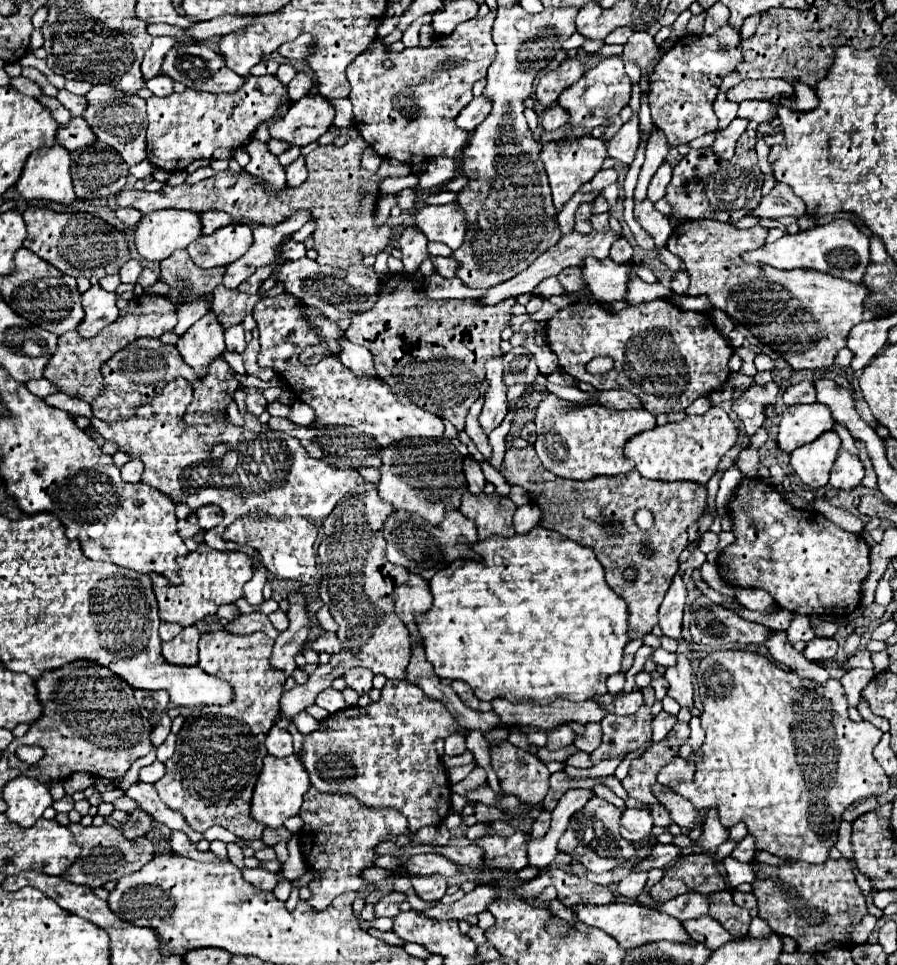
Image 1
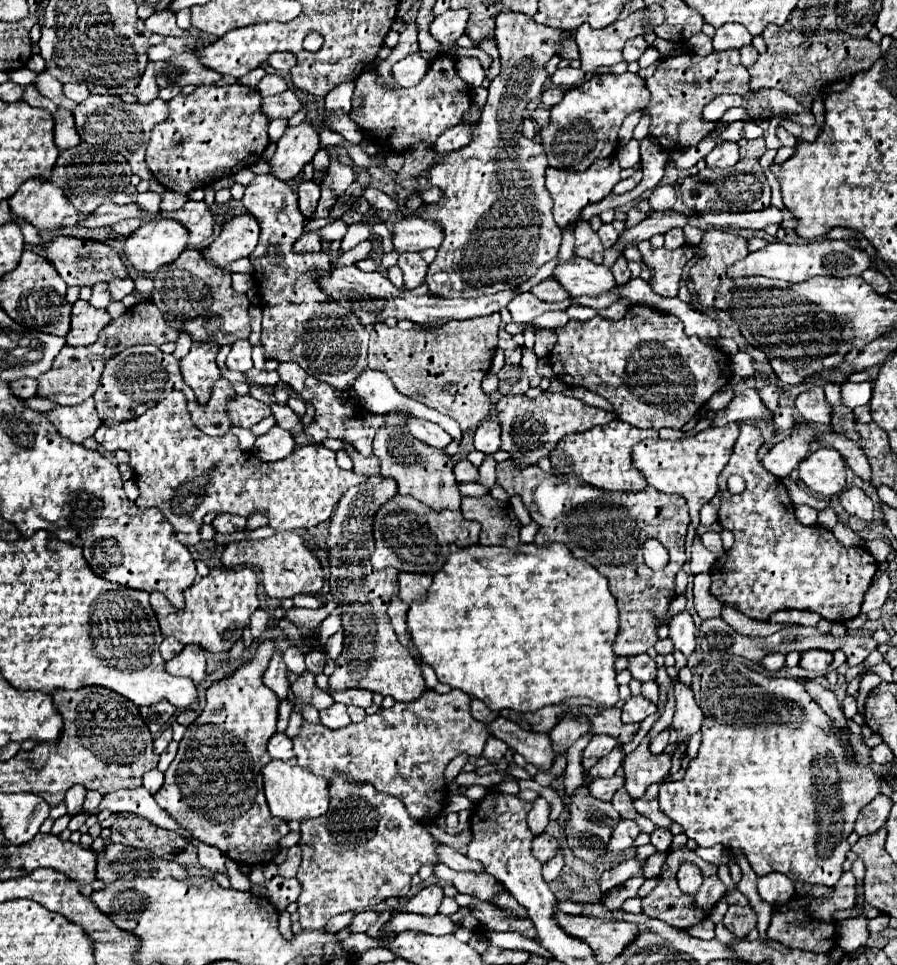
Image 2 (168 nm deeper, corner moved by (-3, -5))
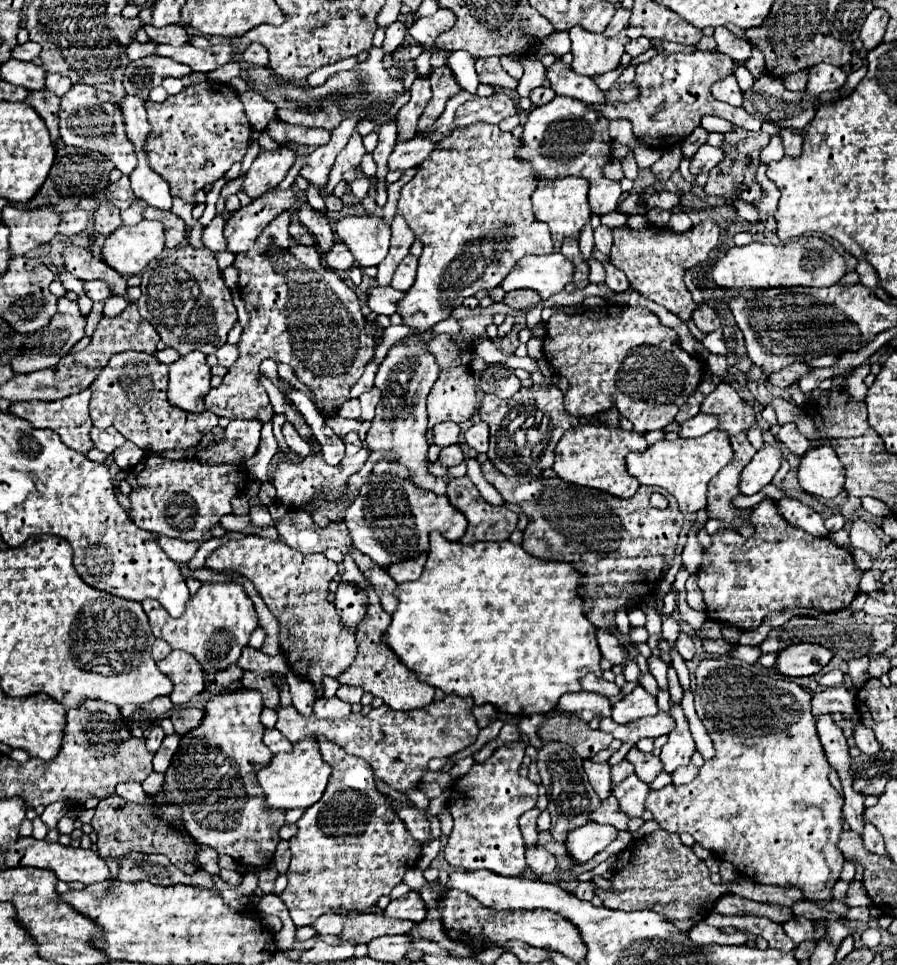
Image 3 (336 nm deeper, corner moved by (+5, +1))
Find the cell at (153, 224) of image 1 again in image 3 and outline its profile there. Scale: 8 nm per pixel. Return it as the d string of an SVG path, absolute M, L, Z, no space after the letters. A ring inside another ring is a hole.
M141 220L135 226L121 226L113 236L107 236L101 256L103 262L121 276L135 276L163 252L163 244L163 226L159 222Z

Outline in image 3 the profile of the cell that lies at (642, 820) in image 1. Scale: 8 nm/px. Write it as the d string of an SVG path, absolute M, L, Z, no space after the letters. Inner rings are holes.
M589 822L589 824L569 832L569 836L565 838L565 846L567 846L567 854L577 864L585 864L597 852L601 852L605 846L609 846L615 838L617 838L617 830L613 826Z

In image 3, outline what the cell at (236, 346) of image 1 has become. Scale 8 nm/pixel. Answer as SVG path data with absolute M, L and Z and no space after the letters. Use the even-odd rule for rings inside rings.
M225 344L225 346L221 346L221 348L215 352L219 364L225 366L225 368L229 368L229 366L237 360L237 354L239 354L239 352L237 352L237 348L235 348L233 344Z

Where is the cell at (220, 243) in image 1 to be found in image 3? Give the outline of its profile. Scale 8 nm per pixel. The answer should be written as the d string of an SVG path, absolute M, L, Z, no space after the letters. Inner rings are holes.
M291 188L271 190L261 200L253 200L249 206L235 212L225 226L227 250L237 254L253 248L253 242L263 232L263 228L281 212L295 208L295 202L297 194Z

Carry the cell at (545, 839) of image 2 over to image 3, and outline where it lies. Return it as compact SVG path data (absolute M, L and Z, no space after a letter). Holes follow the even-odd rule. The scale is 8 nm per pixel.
M533 846L533 848L527 848L527 866L533 874L537 876L543 876L543 874L549 874L555 870L555 856L551 852L547 852L547 848L543 846Z

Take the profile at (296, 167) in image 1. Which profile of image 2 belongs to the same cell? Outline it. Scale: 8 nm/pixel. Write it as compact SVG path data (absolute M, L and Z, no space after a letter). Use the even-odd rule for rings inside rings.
M301 180L299 190L297 190L301 214L309 216L313 212L313 206L317 206L319 194L321 194L321 188L319 188L319 184L315 180Z

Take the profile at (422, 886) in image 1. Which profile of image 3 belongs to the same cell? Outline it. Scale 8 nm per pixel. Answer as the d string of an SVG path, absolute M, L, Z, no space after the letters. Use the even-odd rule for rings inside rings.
M409 892L403 898L391 900L391 904L383 912L387 918L403 918L411 922L421 922L425 918L425 904L417 892Z

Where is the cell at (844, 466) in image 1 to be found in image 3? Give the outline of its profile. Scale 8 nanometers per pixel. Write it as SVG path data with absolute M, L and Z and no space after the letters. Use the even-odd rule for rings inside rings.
M855 522L851 526L851 546L867 552L871 560L877 560L881 554L881 540L875 536L873 528L867 522Z

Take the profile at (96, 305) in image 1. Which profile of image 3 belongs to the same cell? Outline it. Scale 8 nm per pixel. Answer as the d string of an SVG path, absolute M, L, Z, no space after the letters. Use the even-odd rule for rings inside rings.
M59 298L59 310L57 314L51 318L51 322L41 328L35 330L33 334L27 334L27 342L21 346L21 354L19 358L15 358L11 362L11 368L15 374L27 374L27 372L35 372L41 368L53 368L65 354L69 354L69 350L85 336L85 316L81 316L77 302L71 302L69 298Z

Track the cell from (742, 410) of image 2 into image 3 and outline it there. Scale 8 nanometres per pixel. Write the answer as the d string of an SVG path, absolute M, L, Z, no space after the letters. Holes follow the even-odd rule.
M697 414L691 420L687 420L685 424L681 424L681 428L677 430L677 434L681 438L699 438L699 436L711 432L715 426L717 426L717 416Z

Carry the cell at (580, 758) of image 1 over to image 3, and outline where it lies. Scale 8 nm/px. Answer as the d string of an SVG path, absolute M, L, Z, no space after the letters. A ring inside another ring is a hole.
M611 796L607 802L603 802L597 810L591 812L591 822L599 822L599 824L611 824L617 830L627 830L627 822L629 816L619 812L619 804L617 798Z

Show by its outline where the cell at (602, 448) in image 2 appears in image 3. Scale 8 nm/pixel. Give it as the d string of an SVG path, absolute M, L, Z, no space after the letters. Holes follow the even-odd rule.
M579 424L579 426L567 430L565 436L561 438L561 442L557 444L553 470L565 482L595 488L595 490L601 490L611 496L627 500L637 492L639 482L627 474L625 456L629 452L645 452L645 448L647 448L647 442L639 432L625 432L621 428L613 430L607 426Z

